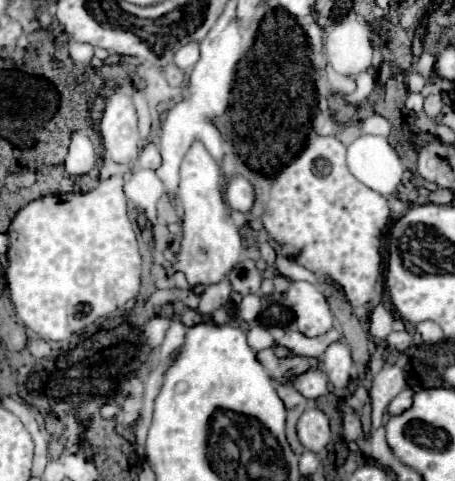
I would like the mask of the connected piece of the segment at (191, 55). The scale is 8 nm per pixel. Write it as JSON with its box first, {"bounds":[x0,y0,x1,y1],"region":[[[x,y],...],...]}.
{"bounds":[175,42,199,70],"region":[[[197,42],[185,44],[185,46],[179,48],[177,54],[175,54],[175,64],[177,64],[181,70],[191,70],[197,60],[199,60],[199,44],[197,44]]]}

